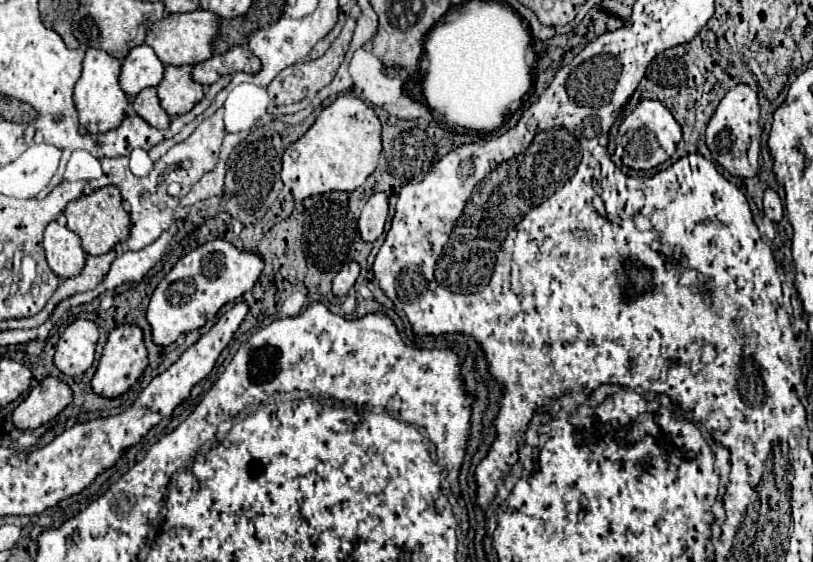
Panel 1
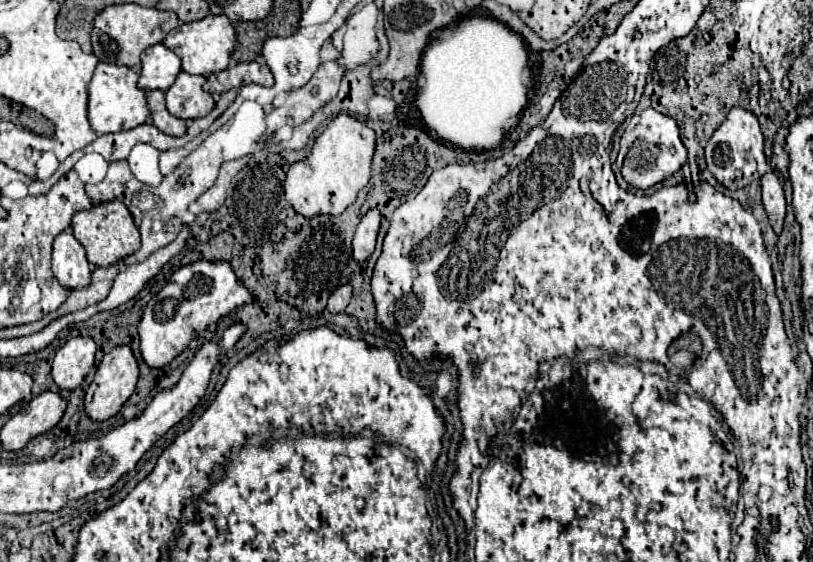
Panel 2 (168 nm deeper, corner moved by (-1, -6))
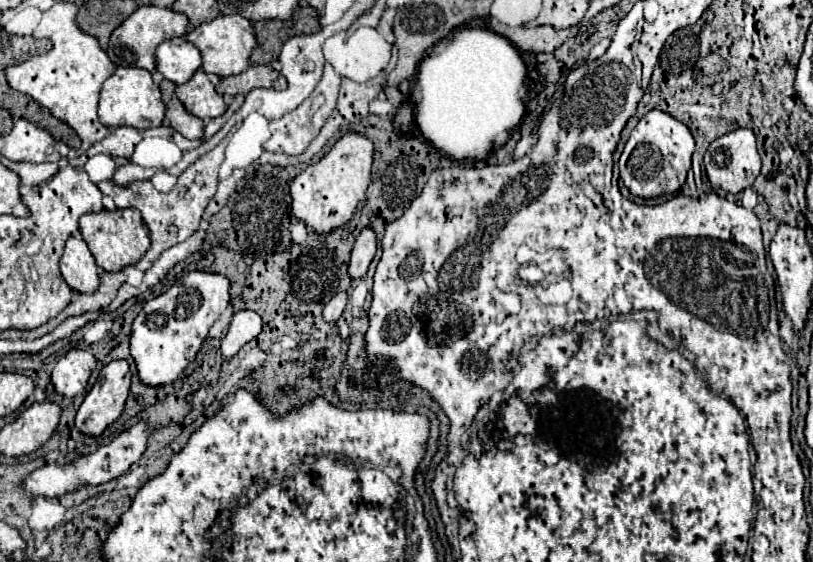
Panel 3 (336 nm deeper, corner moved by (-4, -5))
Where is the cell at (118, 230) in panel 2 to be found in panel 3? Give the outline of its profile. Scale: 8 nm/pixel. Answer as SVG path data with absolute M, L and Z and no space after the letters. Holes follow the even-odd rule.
M117 208L113 212L101 210L93 214L85 214L79 220L79 230L83 240L87 242L91 254L105 272L119 272L125 266L139 262L139 258L149 250L149 236L143 226L143 218L135 208Z

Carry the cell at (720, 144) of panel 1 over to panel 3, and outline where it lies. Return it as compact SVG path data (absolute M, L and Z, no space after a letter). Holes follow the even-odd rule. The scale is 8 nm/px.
M737 128L717 140L713 140L705 152L705 170L709 176L709 182L713 186L723 188L725 192L737 194L749 186L753 186L755 178L761 172L761 158L755 144L755 134L751 128Z

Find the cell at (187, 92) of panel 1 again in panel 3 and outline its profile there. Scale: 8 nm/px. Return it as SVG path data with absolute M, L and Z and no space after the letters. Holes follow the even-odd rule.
M197 70L191 76L191 80L175 88L175 94L189 114L197 118L215 118L215 116L221 116L227 108L223 102L223 96L217 94L215 90L219 80L221 78L215 74Z

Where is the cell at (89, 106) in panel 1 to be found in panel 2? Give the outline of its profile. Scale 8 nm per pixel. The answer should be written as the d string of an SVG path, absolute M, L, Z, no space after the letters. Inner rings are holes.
M98 63L88 87L88 121L98 135L134 129L150 119L146 93L138 87L138 77L140 75L130 67Z

